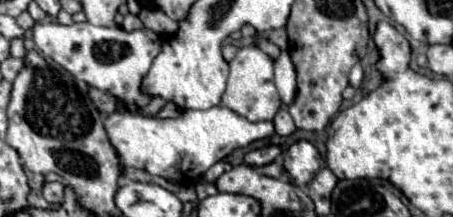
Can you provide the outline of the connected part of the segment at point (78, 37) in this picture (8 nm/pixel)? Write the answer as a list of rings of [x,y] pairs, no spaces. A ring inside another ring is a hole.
[[[51,21],[35,23],[31,31],[33,41],[43,55],[65,67],[73,77],[83,79],[87,85],[101,91],[109,91],[127,105],[135,105],[139,109],[149,105],[151,95],[141,93],[141,81],[151,69],[153,59],[163,49],[161,35],[155,35],[149,29],[125,31],[123,27],[95,27],[91,23],[73,23],[65,27]]]

